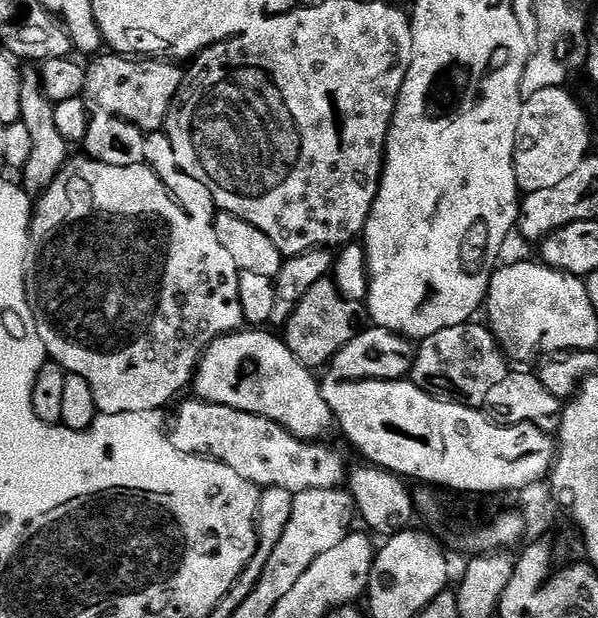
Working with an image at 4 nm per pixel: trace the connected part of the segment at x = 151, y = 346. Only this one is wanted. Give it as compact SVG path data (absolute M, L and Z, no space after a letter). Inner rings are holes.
M72 155L67 167L59 172L57 178L38 197L33 208L33 220L36 225L44 224L49 231L59 232L43 248L39 256L39 269L34 269L29 280L29 299L35 312L37 334L41 334L41 342L45 342L48 357L60 364L70 375L85 378L93 390L93 402L97 402L97 410L104 417L113 414L141 414L166 409L166 404L195 378L195 370L199 359L220 336L230 336L240 331L245 321L241 310L241 294L239 293L239 267L232 256L221 246L214 227L205 222L196 222L189 218L185 210L175 201L174 196L163 185L160 173L149 168L146 163L137 166L109 166L105 162L97 162L92 156Z

